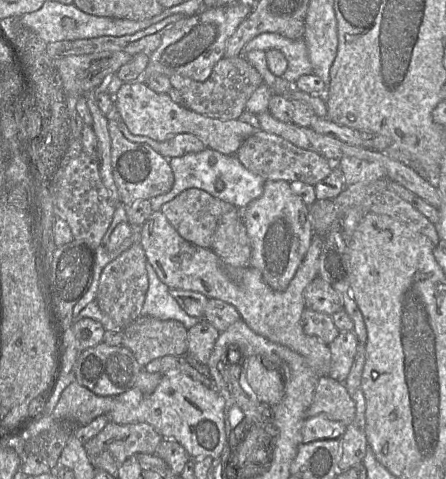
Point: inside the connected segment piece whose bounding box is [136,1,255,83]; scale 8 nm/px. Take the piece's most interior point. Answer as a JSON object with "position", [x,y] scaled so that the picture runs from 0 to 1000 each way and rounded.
{"position":[428,100]}

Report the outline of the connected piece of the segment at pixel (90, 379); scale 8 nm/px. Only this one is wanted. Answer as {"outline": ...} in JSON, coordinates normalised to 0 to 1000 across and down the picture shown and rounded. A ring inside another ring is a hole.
{"outline":[[[226,714],[177,737],[164,777],[168,795],[215,825],[256,829],[300,808],[305,789],[318,768],[298,737],[280,722],[247,722]]]}

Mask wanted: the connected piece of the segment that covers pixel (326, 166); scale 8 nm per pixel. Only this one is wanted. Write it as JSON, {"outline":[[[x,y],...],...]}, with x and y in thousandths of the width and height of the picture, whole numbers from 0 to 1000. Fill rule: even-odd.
{"outline":[[[583,269],[543,299],[527,324],[549,351],[596,378],[668,378],[702,388],[729,374],[749,344],[702,315],[670,309],[630,284]]]}

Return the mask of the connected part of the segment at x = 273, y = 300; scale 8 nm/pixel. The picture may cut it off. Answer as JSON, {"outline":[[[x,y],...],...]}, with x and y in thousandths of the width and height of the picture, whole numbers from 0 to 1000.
{"outline":[[[359,441],[341,443],[316,472],[314,509],[330,545],[381,603],[437,608],[469,624],[493,624],[518,635],[570,693],[675,741],[715,787],[735,785],[742,764],[738,722],[686,697],[675,678],[675,660],[686,643],[684,603],[713,576],[720,495],[702,486],[695,516],[661,576],[643,603],[630,610],[605,601],[574,557],[522,559],[500,549],[473,518],[415,501]]]}

